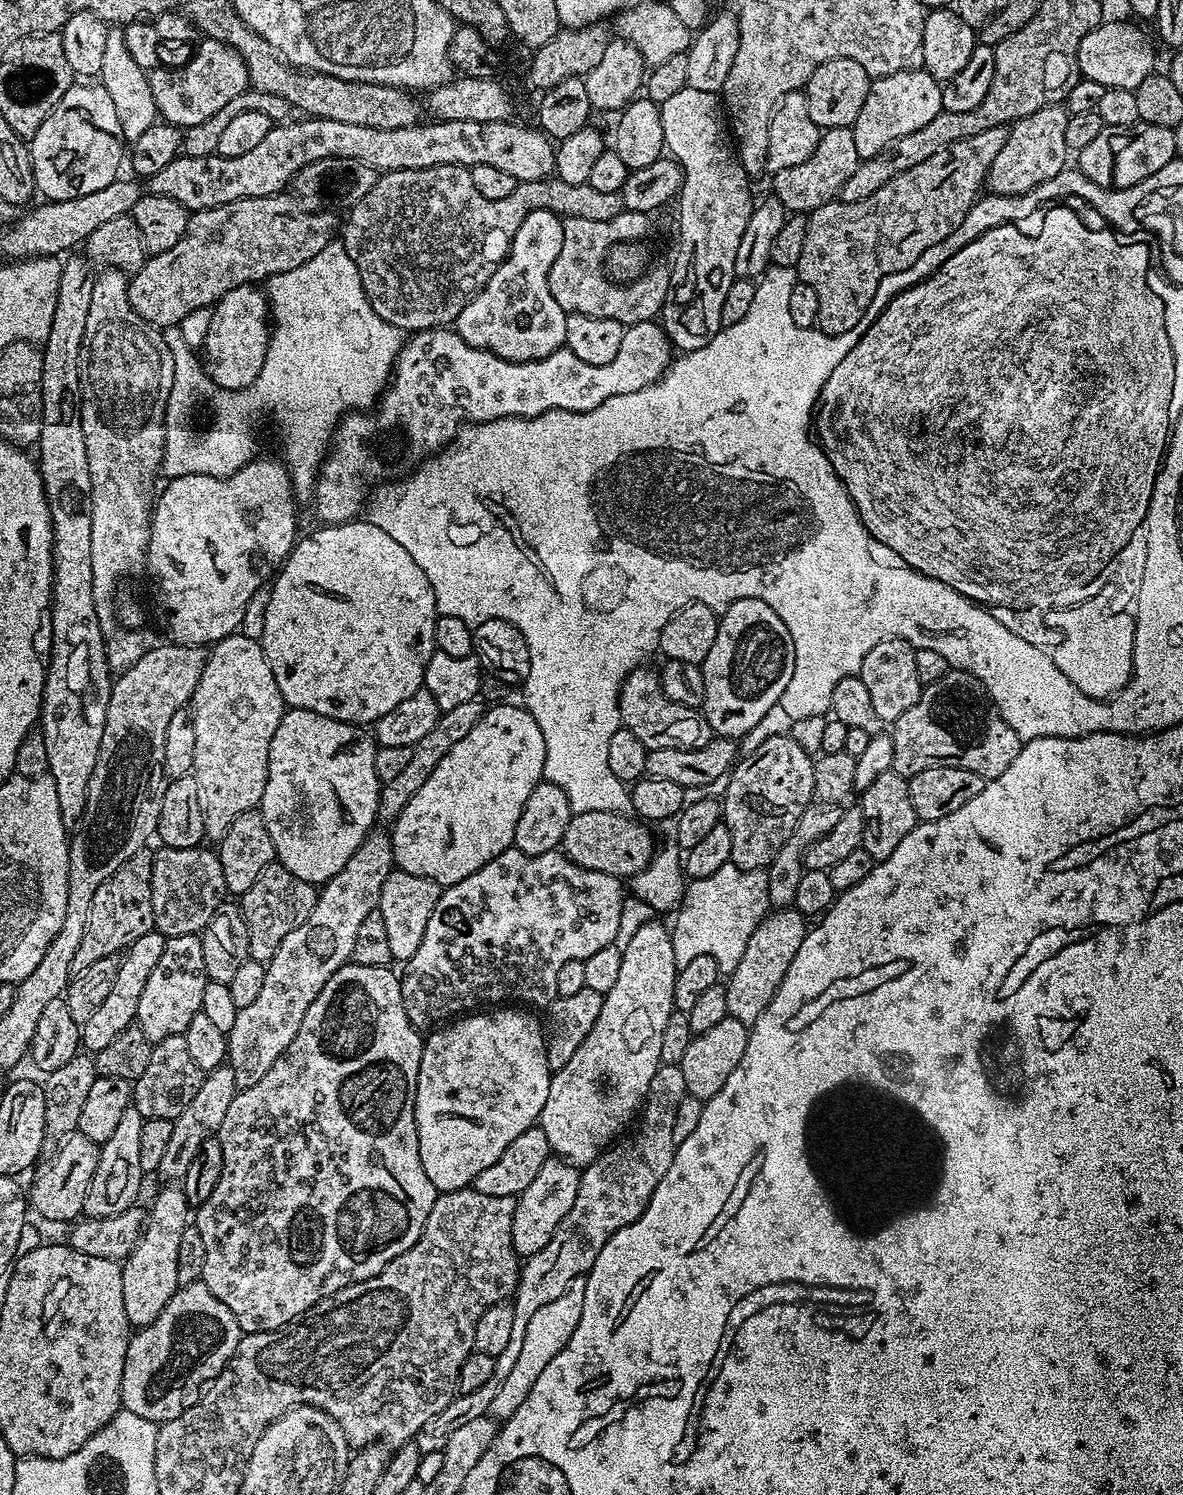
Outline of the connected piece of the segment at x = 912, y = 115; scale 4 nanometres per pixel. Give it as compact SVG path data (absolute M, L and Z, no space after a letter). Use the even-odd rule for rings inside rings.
M923 67L875 77L870 86L870 94L866 94L866 103L862 105L862 111L851 126L854 146L861 160L865 160L893 144L898 138L914 134L914 130L922 130L922 126L927 126L943 111L941 81L935 80Z

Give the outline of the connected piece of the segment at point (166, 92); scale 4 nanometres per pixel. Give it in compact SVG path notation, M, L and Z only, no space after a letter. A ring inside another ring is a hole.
M204 38L201 41L200 49L181 68L156 66L160 68L148 72L150 90L154 94L159 119L163 123L174 124L181 130L198 126L198 122L206 122L206 118L218 114L218 110L222 110L226 102L238 98L250 88L242 54L217 40Z

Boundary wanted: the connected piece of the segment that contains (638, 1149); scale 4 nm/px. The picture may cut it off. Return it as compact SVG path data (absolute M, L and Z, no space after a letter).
M661 1064L654 1078L650 1078L650 1090L644 1096L644 1103L638 1113L636 1132L629 1131L621 1135L615 1143L601 1152L597 1160L591 1160L586 1165L580 1173L578 1198L574 1198L574 1206L570 1206L566 1218L558 1222L558 1230L554 1230L550 1242L546 1242L546 1246L538 1250L538 1254L523 1261L520 1280L516 1283L514 1299L511 1301L514 1331L506 1350L495 1356L494 1374L479 1390L470 1394L457 1394L450 1406L446 1406L446 1410L438 1414L438 1418L430 1418L430 1422L426 1422L422 1430L418 1430L414 1443L421 1453L443 1452L446 1442L450 1442L450 1434L454 1434L458 1426L470 1422L470 1418L489 1415L490 1402L494 1402L502 1382L506 1382L522 1351L530 1314L546 1306L546 1302L554 1302L554 1298L562 1295L566 1286L574 1282L574 1278L587 1276L598 1259L602 1246L610 1242L610 1238L619 1228L630 1226L630 1222L637 1220L646 1210L654 1194L654 1186L662 1182L662 1174L666 1174L666 1170L670 1170L670 1162L674 1162L677 1146L674 1142L674 1117L678 1114L678 1102L682 1102L686 1095L686 1078L682 1078L679 1064Z

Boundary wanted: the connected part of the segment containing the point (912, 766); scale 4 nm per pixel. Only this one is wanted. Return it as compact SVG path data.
M959 670L923 685L918 702L891 725L890 735L894 742L892 771L905 778L930 770L930 766L958 766L974 770L985 781L993 780L1018 758L1022 743L989 703L982 682Z

